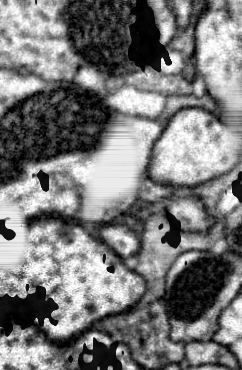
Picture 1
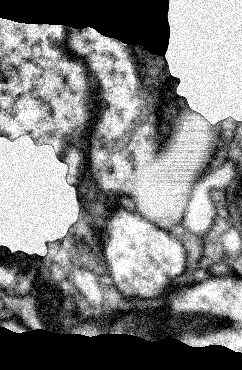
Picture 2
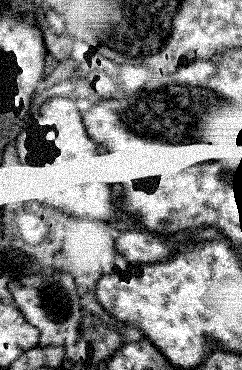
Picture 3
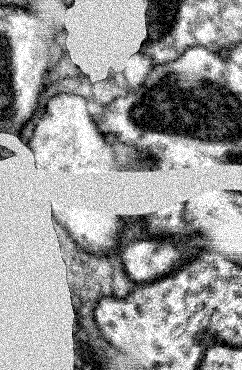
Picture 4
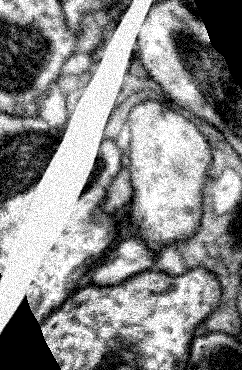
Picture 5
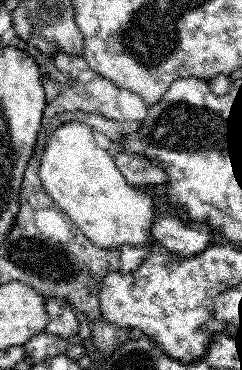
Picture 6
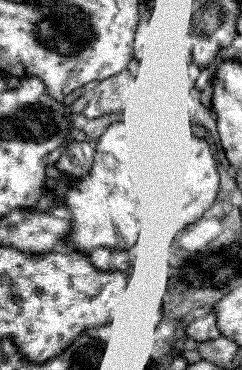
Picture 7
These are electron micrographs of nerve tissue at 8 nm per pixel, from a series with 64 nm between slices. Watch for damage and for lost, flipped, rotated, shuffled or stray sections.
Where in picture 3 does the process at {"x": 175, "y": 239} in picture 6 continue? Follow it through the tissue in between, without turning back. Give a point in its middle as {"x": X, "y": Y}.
{"x": 138, "y": 247}

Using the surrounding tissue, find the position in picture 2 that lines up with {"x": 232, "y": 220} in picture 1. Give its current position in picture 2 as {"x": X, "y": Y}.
{"x": 70, "y": 291}

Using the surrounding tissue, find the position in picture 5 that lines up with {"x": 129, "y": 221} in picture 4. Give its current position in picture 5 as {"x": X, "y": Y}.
{"x": 137, "y": 212}

